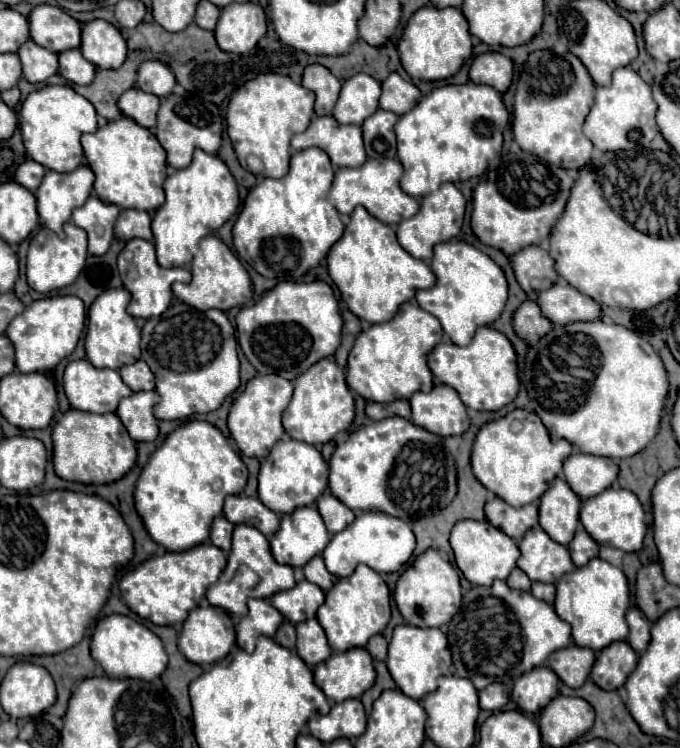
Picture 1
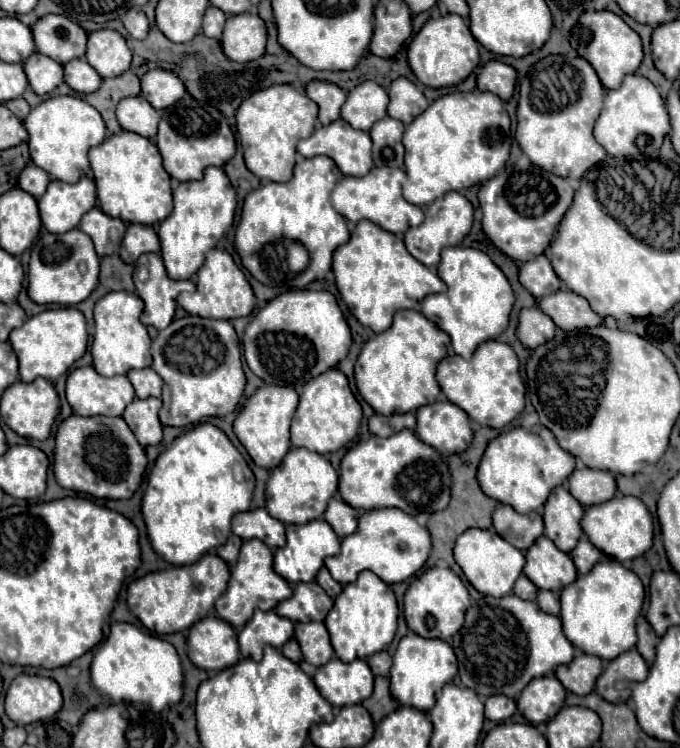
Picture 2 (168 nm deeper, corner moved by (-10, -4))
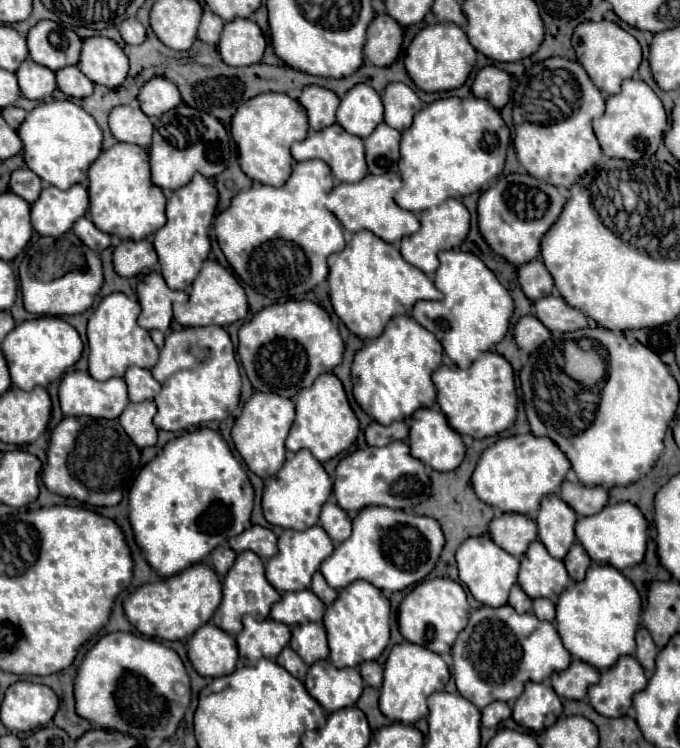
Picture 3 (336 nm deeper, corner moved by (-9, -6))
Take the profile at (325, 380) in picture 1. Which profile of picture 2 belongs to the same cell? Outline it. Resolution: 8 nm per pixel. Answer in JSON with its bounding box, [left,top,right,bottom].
[291,369,361,455]

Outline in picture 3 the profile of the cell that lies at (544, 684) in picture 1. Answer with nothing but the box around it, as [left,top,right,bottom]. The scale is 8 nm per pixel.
[512,683,562,731]

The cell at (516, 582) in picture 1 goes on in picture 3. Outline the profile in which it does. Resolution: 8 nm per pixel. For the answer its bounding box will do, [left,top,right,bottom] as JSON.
[508,585,532,613]

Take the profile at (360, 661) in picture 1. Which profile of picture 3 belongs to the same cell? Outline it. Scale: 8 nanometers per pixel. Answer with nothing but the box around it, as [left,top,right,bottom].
[304,659,364,711]

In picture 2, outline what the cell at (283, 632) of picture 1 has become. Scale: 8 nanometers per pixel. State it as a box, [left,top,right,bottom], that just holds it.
[281,639,303,663]

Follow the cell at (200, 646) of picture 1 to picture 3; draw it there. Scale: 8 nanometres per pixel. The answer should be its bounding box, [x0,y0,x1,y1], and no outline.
[188,623,238,677]

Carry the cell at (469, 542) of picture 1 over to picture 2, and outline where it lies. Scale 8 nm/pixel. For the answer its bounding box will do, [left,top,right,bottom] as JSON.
[453,529,525,597]

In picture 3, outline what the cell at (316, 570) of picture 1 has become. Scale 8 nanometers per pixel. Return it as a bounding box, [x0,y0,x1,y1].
[310,571,336,605]

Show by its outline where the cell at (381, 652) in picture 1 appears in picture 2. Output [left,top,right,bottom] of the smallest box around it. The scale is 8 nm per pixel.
[367,651,391,677]

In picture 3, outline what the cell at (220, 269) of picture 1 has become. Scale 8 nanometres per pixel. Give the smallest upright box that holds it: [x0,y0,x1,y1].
[174,259,248,327]

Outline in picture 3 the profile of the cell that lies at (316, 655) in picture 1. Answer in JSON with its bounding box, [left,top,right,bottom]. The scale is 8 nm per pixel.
[290,623,328,665]

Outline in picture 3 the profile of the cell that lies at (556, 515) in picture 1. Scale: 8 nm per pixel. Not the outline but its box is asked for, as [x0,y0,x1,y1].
[536,495,576,559]

